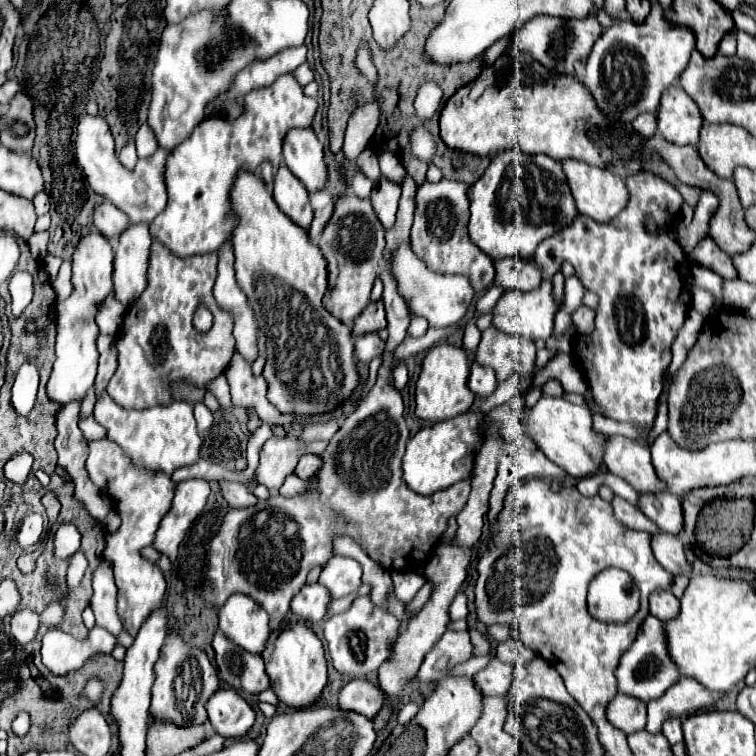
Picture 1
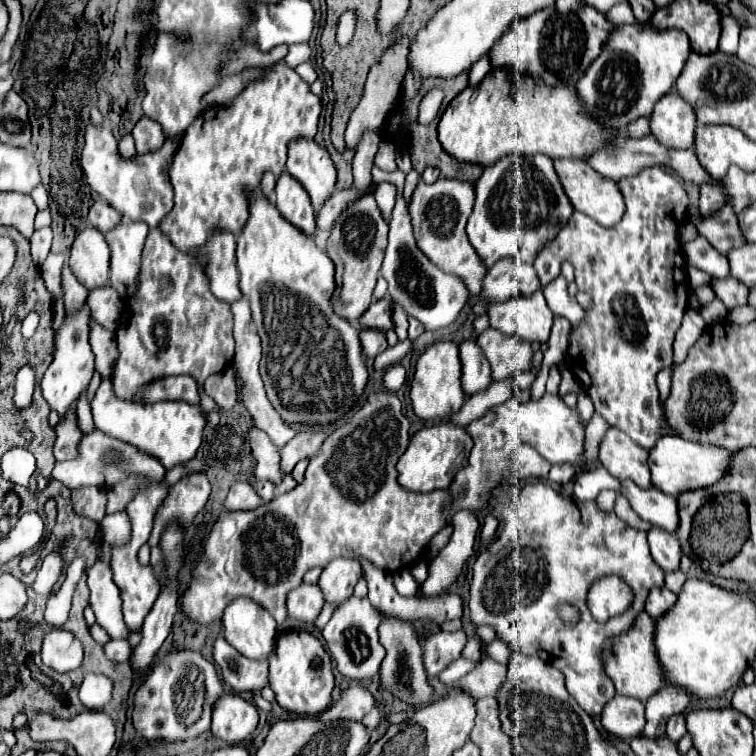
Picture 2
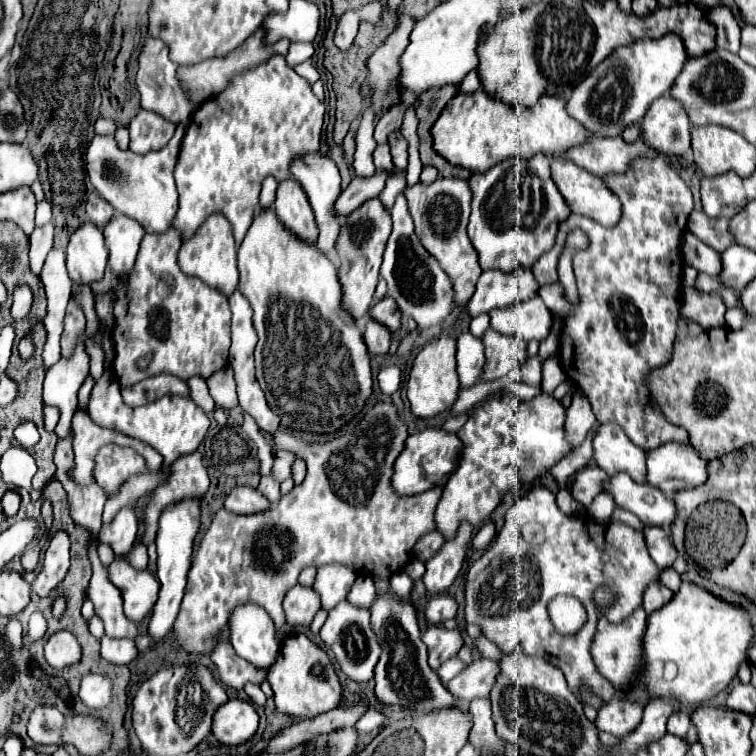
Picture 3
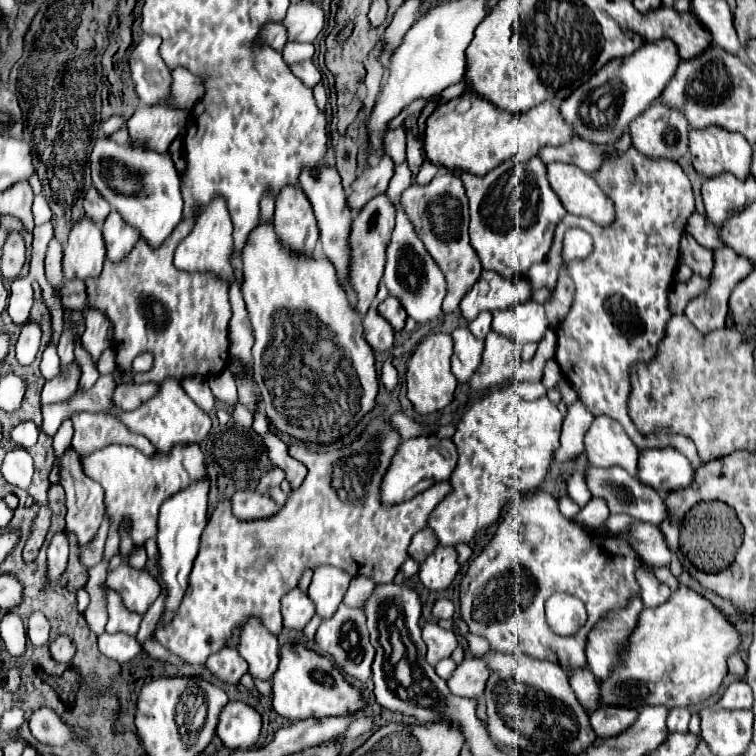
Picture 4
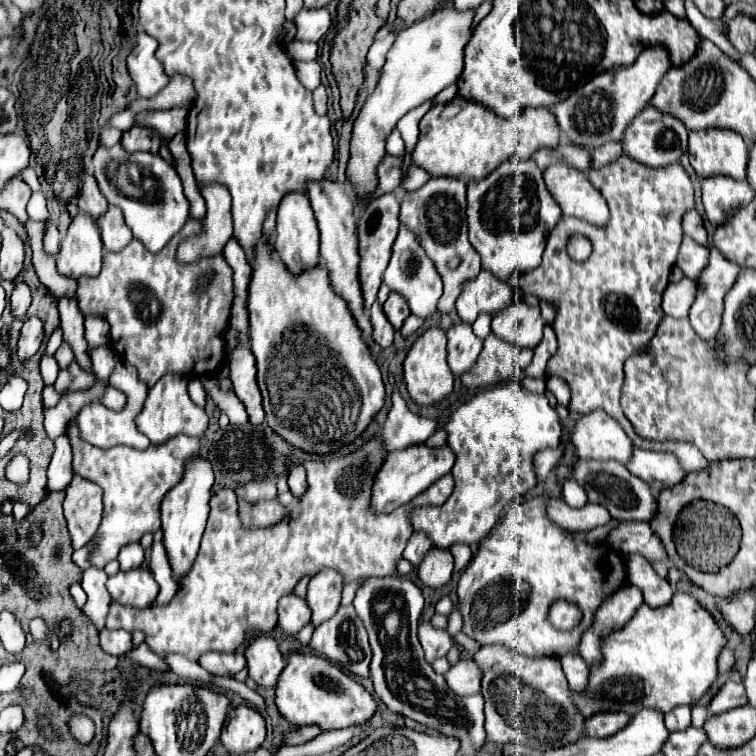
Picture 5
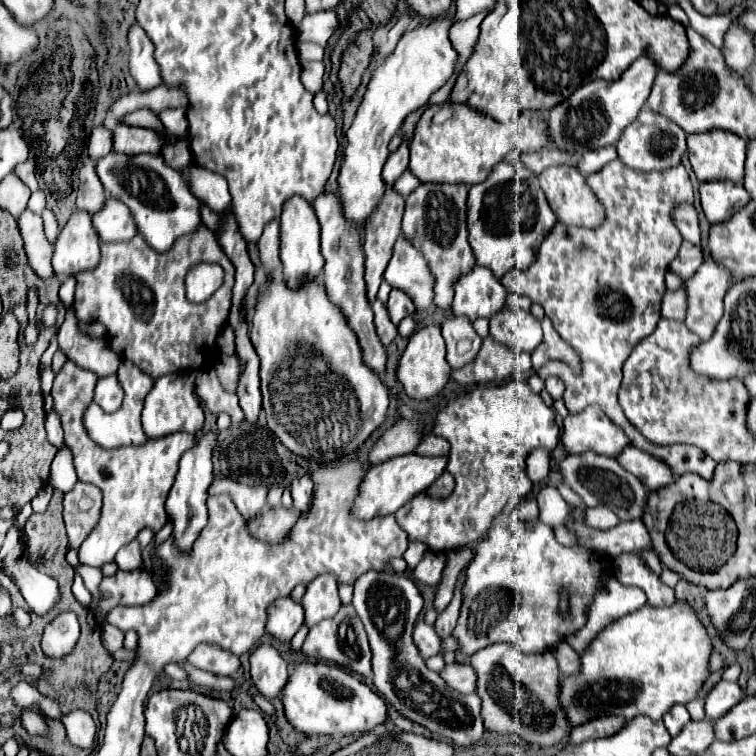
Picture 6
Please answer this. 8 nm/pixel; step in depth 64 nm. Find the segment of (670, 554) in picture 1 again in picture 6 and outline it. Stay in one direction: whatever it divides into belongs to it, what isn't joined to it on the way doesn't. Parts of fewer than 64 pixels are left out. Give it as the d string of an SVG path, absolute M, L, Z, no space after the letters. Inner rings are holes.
M574 510L574 522L568 524L580 536L580 546L618 558L622 552L644 552L652 550L650 534L644 522L620 522L618 526L602 532L582 524L582 510Z

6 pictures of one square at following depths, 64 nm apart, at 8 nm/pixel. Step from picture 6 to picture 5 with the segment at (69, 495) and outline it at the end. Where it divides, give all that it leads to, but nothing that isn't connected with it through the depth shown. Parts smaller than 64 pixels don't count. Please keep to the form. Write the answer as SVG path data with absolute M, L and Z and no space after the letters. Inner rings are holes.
M74 472L72 482L66 488L64 518L72 536L74 548L82 548L96 534L102 520L102 490L98 484L78 476Z

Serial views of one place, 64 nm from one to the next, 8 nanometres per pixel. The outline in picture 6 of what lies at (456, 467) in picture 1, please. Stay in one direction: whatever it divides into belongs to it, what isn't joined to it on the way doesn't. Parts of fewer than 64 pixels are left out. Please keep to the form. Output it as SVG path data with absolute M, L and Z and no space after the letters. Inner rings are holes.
M410 452L410 454L394 456L382 464L372 466L370 472L364 476L364 482L360 486L360 494L354 502L352 512L360 520L394 514L398 508L402 508L414 496L424 492L436 478L440 478L446 470L446 464L448 464L448 456L420 456L416 452Z

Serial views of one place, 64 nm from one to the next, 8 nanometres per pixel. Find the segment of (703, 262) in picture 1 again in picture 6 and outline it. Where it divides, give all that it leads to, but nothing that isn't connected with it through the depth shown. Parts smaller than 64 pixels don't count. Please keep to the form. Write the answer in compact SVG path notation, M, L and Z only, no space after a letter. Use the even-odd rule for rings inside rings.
M682 242L678 256L670 264L670 270L676 272L682 280L688 280L696 274L696 270L702 266L702 262L704 262L702 248L692 242Z

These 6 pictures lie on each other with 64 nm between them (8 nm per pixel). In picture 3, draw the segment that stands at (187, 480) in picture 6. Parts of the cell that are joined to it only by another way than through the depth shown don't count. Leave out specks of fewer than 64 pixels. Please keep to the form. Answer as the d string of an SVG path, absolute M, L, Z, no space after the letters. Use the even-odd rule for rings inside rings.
M184 500L178 502L176 506L170 506L168 512L160 516L160 528L156 536L156 546L158 546L158 580L160 580L160 596L158 602L154 604L150 622L148 622L148 634L154 644L160 644L164 636L170 632L178 610L180 610L180 600L184 596L184 586L186 586L186 574L190 570L190 554L192 554L192 544L194 536L198 534L200 528L200 502L198 500Z

